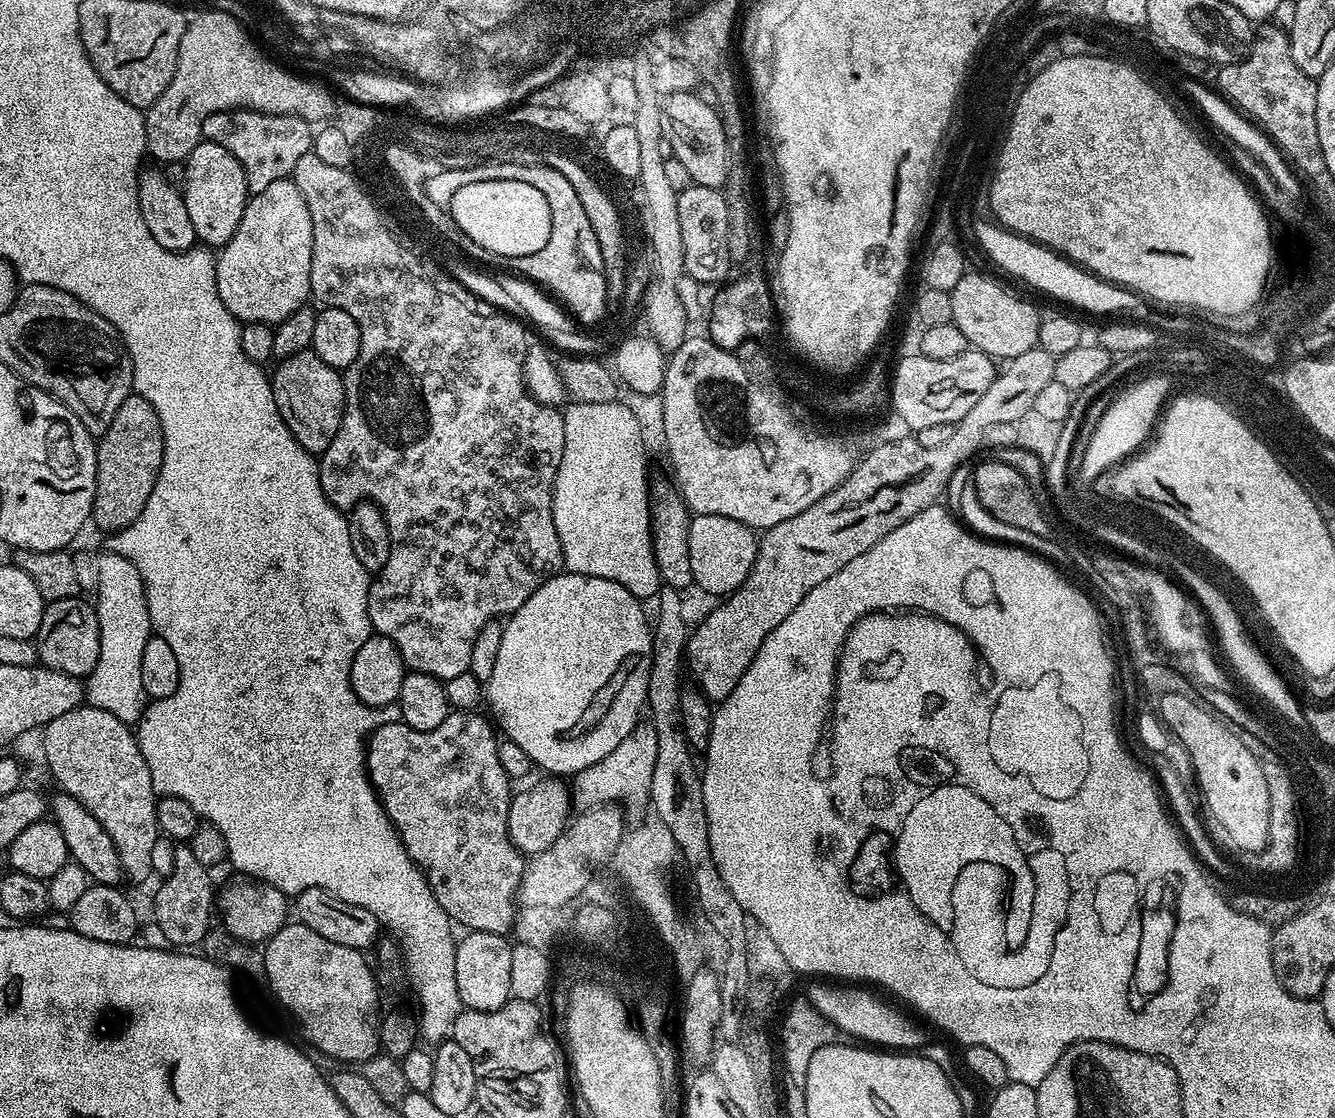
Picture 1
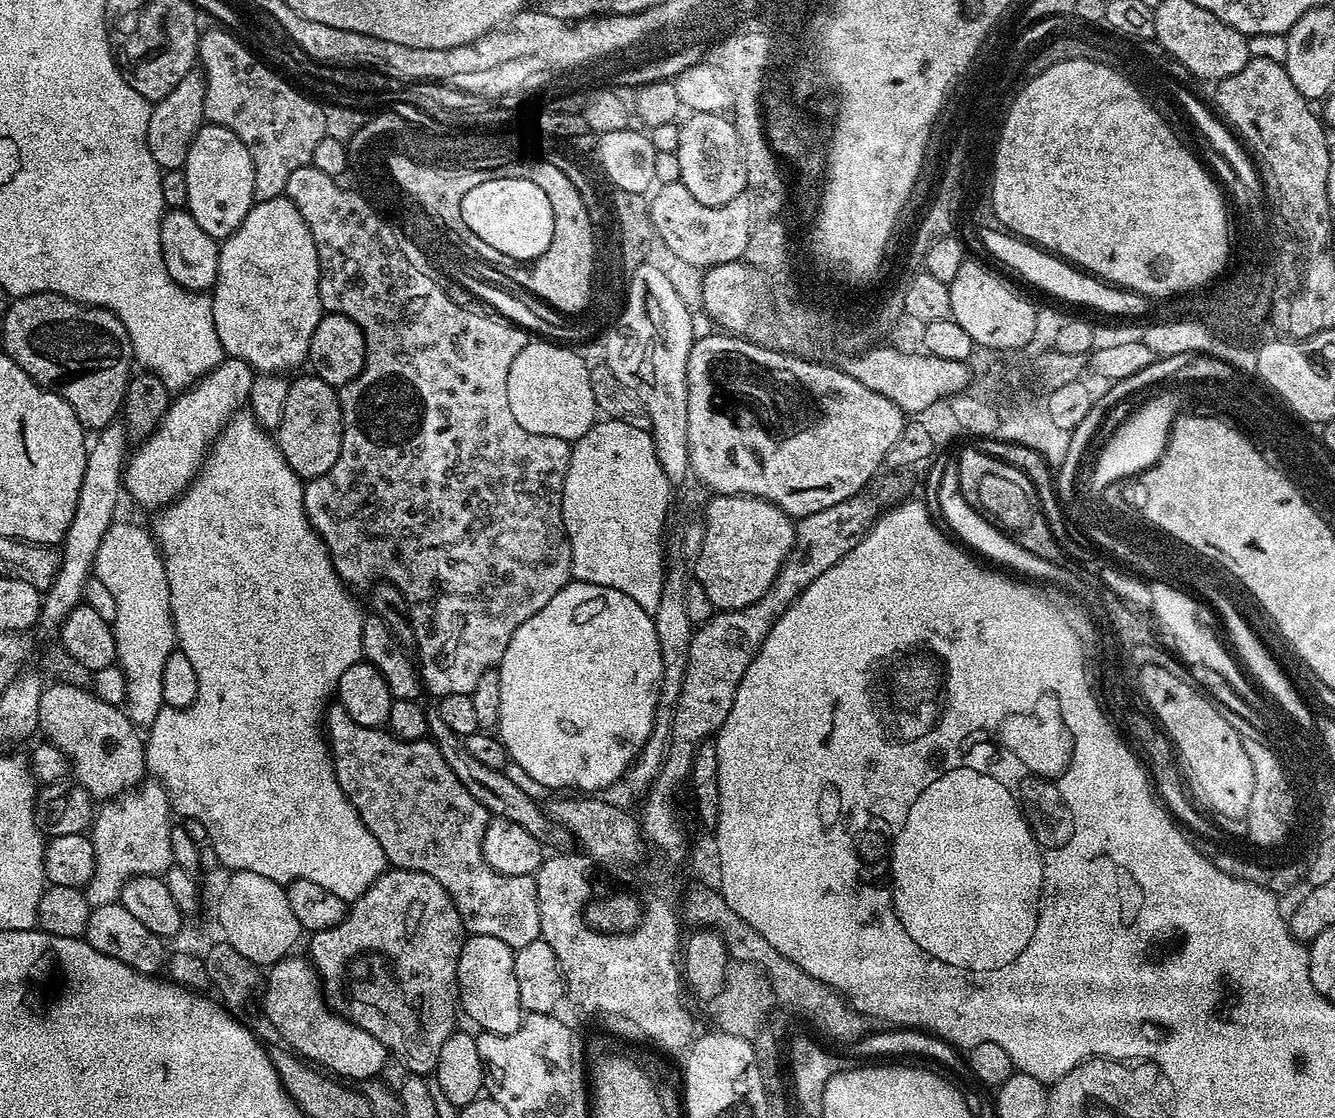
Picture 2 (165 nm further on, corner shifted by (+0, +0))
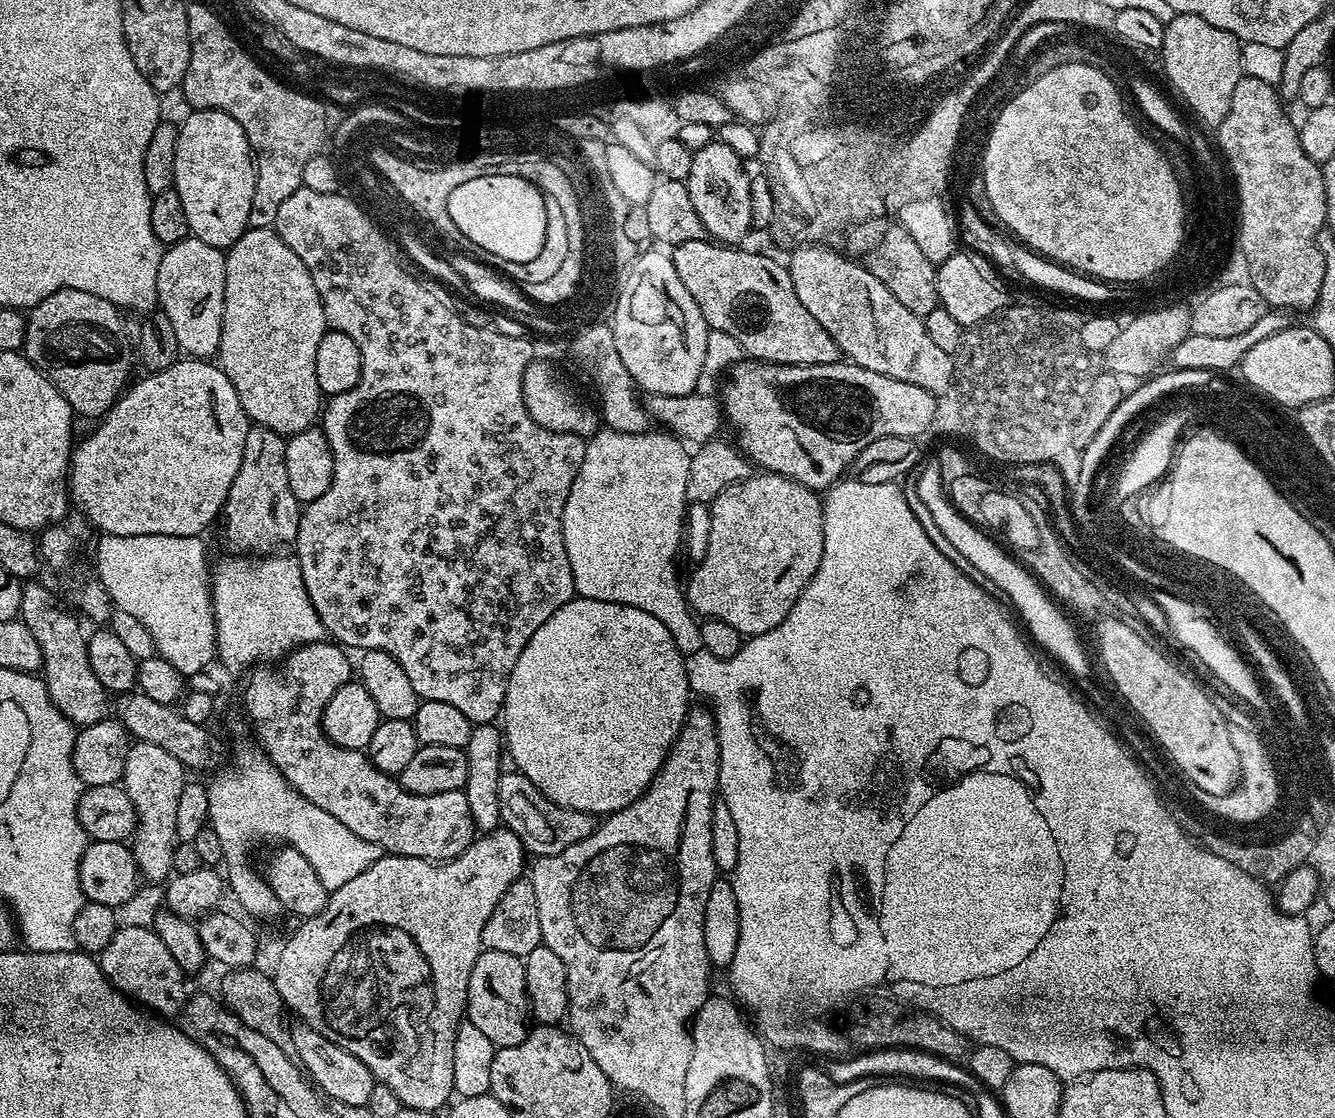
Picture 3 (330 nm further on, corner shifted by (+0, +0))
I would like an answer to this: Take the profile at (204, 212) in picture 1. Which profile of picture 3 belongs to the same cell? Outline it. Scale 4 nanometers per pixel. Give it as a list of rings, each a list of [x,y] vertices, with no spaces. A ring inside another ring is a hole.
[[[192,110],[187,114],[184,121],[179,121],[176,133],[172,183],[178,198],[182,198],[189,233],[206,242],[206,246],[227,250],[249,229],[250,202],[254,202],[256,189],[256,161],[252,147],[248,145],[242,126],[238,126],[230,114],[218,110]]]

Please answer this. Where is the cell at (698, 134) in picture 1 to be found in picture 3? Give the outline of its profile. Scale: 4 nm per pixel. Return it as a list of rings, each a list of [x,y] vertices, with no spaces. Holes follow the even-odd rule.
[[[719,138],[695,149],[690,162],[690,174],[686,181],[690,202],[702,218],[705,233],[713,241],[725,246],[736,246],[754,228],[752,223],[752,182],[750,172],[744,169],[745,161]]]

